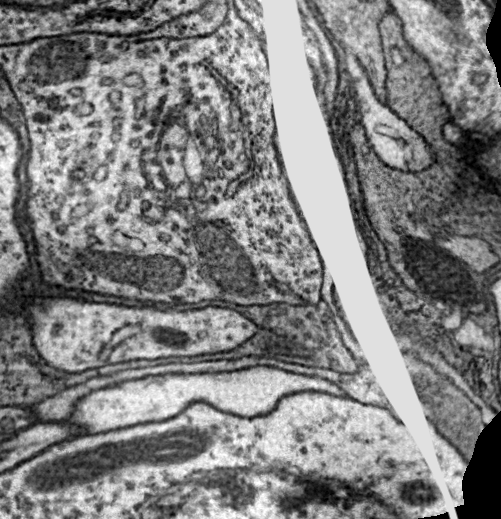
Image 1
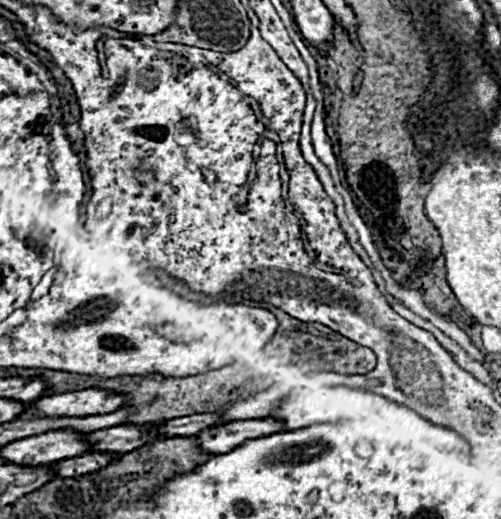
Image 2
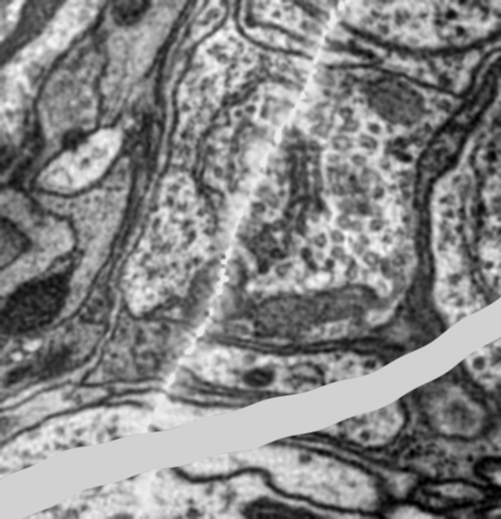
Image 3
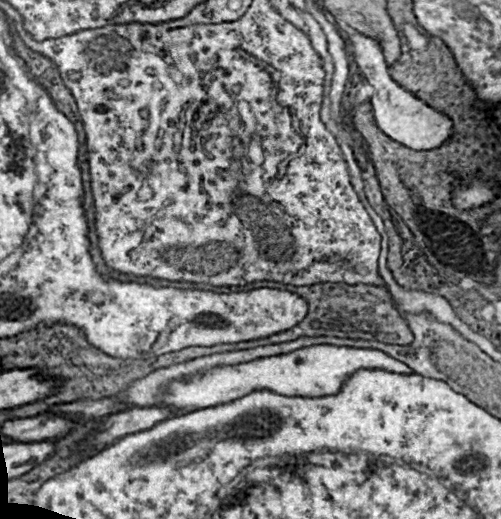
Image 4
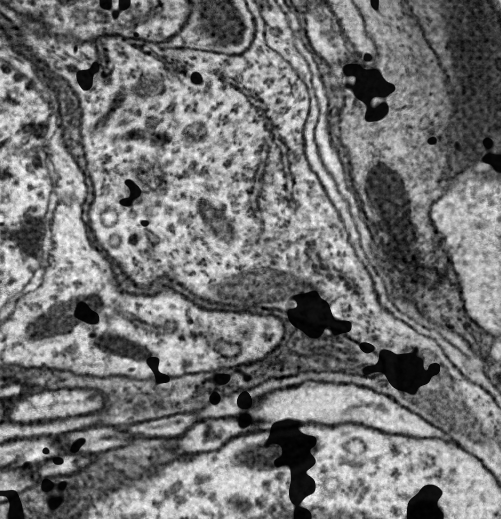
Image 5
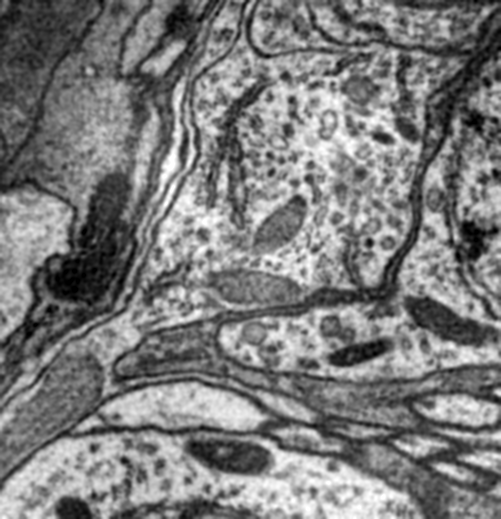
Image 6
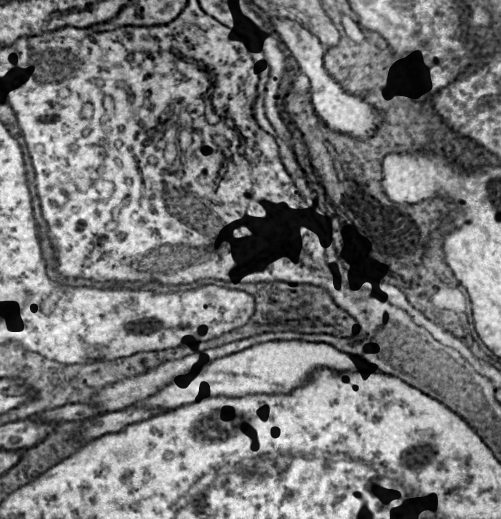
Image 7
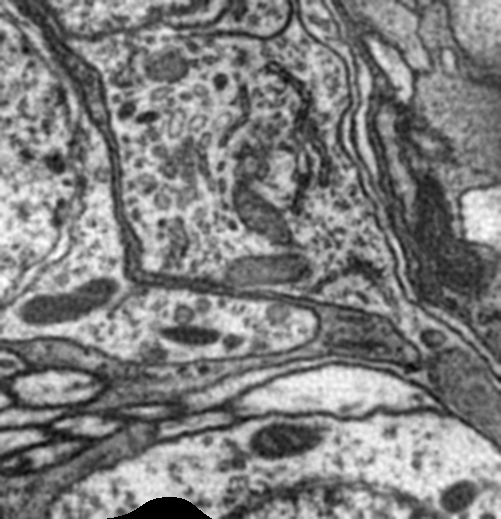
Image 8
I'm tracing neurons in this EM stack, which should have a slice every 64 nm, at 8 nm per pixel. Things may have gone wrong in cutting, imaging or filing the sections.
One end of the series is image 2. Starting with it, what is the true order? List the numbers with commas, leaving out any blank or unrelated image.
2, 5, 6, 8, 7, 4, 1, 3

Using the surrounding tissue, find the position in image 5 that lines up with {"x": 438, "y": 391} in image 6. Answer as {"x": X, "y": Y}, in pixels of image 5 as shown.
{"x": 62, "y": 391}

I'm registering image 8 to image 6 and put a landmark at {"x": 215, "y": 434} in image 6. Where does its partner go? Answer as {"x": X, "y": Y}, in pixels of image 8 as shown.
{"x": 313, "y": 417}

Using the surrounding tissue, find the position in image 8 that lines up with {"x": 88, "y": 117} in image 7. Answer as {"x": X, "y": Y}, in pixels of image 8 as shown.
{"x": 175, "y": 122}

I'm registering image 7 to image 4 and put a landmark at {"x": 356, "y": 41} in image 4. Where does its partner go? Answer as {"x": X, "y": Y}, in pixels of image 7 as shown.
{"x": 289, "y": 38}

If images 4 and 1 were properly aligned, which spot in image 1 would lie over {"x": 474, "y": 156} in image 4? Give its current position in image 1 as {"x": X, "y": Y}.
{"x": 446, "y": 182}

